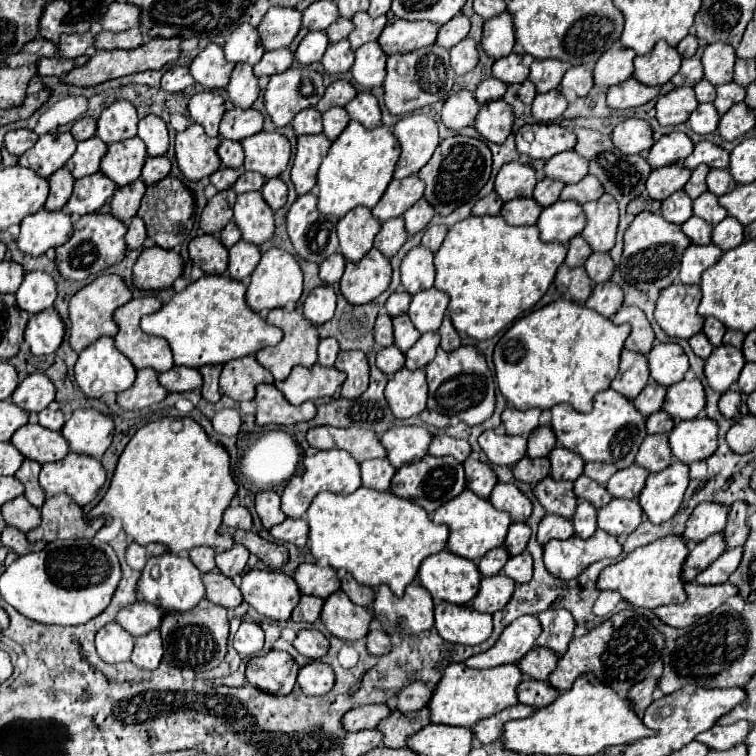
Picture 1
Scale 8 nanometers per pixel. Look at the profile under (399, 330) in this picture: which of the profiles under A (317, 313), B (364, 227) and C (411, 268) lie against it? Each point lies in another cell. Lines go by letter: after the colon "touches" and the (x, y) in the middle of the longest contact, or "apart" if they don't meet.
A: apart
B: apart
C: apart

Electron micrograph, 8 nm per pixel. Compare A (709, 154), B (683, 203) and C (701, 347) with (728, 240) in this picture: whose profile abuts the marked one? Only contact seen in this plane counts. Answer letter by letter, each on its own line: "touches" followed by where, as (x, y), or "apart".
A: apart
B: apart
C: apart

